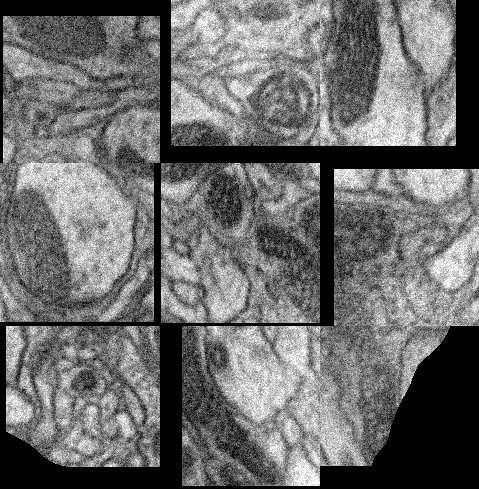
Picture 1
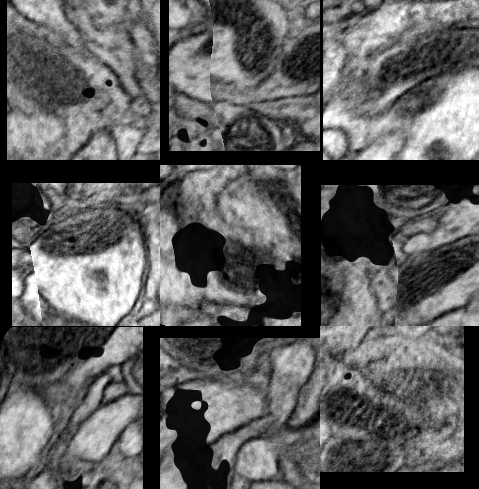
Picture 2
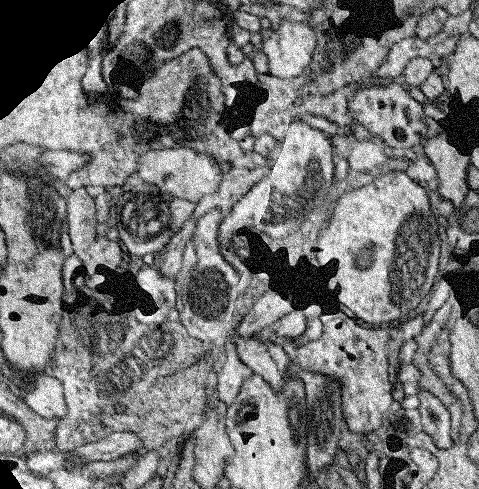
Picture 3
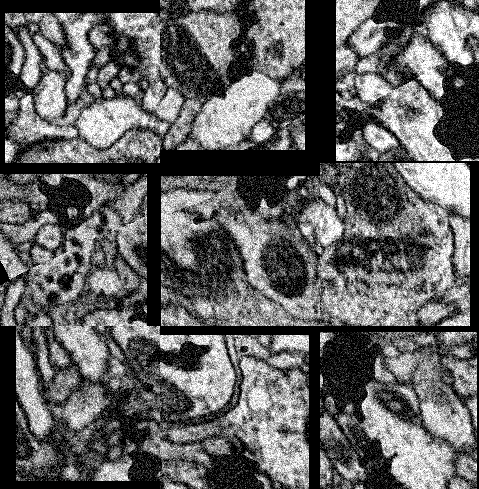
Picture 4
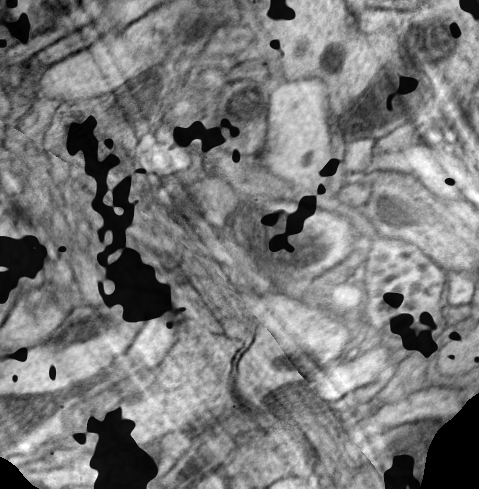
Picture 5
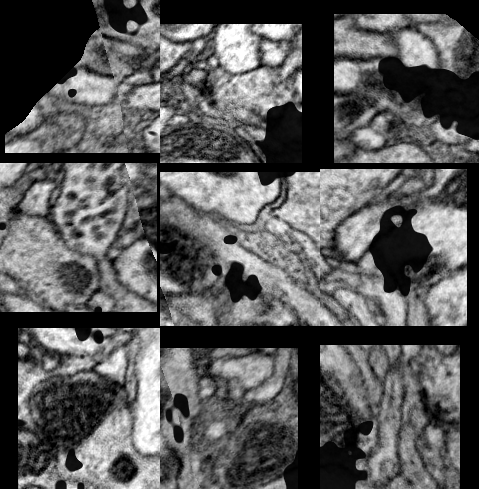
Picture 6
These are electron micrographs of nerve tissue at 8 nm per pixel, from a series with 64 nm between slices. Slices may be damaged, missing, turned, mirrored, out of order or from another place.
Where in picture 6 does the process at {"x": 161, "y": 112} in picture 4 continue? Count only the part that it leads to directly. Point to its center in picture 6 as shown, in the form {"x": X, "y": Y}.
{"x": 115, "y": 365}

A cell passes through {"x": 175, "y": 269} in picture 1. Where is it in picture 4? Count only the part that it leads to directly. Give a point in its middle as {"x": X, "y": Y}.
{"x": 297, "y": 341}

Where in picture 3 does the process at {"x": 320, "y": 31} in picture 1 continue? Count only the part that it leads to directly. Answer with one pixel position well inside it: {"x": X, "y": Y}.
{"x": 61, "y": 164}

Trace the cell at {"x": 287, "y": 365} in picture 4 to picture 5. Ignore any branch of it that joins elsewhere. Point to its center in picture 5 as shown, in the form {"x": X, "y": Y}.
{"x": 205, "y": 318}

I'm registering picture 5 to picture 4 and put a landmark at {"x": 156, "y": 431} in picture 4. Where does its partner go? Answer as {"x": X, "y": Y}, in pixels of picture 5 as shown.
{"x": 292, "y": 452}

